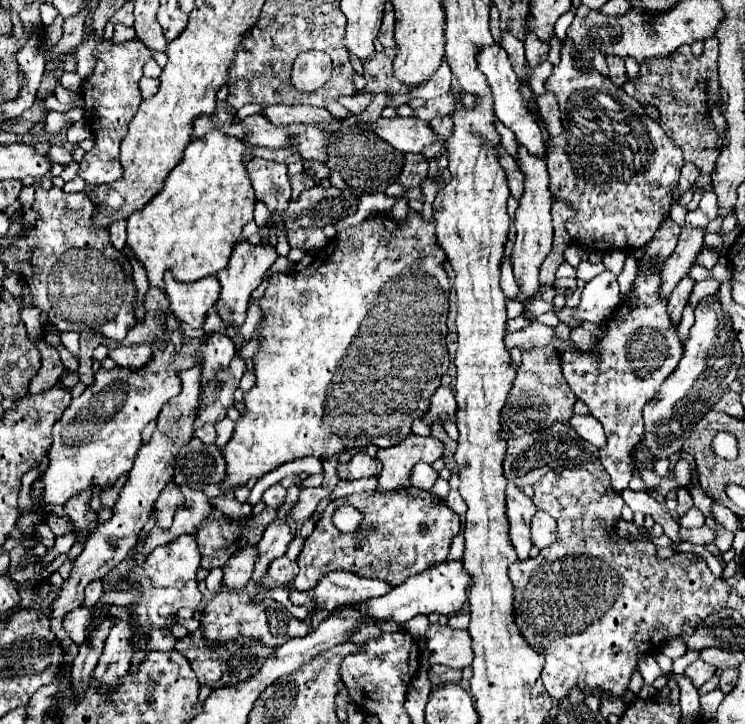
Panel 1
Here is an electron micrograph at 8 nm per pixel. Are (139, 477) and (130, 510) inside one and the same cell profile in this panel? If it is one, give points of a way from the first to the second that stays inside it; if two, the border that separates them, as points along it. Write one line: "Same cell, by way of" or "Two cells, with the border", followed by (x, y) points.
Same cell, by way of (135, 494)

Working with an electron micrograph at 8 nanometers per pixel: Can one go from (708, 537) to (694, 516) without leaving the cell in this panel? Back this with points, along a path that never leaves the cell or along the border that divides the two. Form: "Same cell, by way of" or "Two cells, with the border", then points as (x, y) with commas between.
Two cells, with the border (680, 528), (699, 528), (705, 524)

